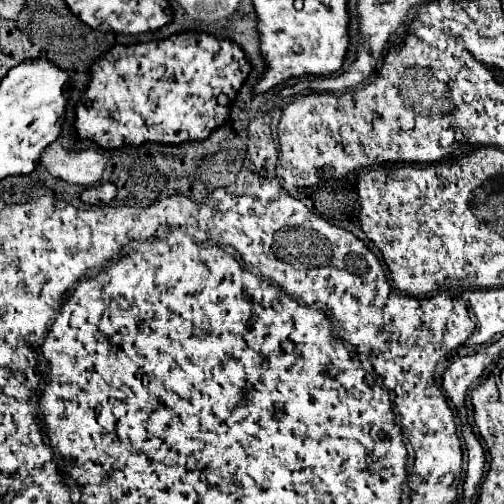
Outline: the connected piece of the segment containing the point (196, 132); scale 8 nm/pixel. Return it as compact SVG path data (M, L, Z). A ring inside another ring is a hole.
M181 32L165 40L115 46L107 56L103 56L103 60L99 60L99 64L95 64L89 92L85 92L83 102L77 104L77 134L79 138L95 140L105 150L129 144L139 146L143 142L181 144L207 140L215 128L229 120L231 104L235 102L243 82L249 78L249 72L251 62L239 44L207 32Z

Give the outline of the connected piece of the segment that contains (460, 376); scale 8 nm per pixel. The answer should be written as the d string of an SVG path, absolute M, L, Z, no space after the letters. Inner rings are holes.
M497 342L473 356L463 356L451 362L451 366L443 374L443 390L449 396L449 400L455 404L455 408L467 408L465 398L471 386L481 378L483 370L493 362L495 356L499 356L501 350L503 346Z

